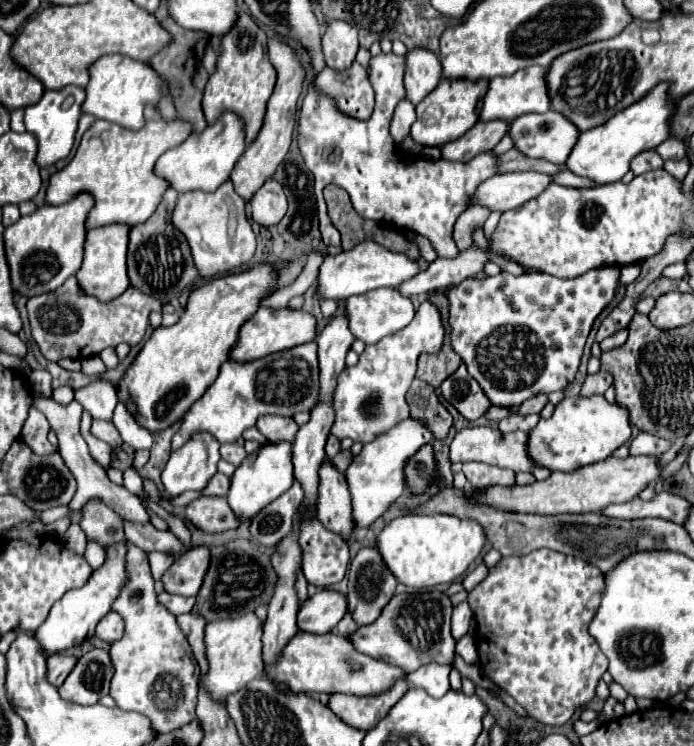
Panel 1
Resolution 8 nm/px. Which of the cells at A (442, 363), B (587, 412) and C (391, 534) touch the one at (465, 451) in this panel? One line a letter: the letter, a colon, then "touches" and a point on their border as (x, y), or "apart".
A: apart
B: touches (527, 451)
C: apart

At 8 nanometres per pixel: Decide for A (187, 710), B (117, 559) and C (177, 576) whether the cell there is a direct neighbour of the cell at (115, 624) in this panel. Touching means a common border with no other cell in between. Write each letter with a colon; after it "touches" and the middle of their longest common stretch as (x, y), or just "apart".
A: touches (123, 625)
B: touches (99, 621)
C: apart

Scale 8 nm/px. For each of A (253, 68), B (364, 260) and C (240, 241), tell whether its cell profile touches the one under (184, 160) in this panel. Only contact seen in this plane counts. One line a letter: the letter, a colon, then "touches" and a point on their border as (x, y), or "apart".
A: touches (237, 115)
B: apart
C: touches (203, 190)

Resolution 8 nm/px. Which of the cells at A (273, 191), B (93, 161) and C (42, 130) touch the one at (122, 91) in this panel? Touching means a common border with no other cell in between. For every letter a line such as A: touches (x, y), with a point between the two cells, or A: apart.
A: apart
B: touches (123, 125)
C: touches (83, 101)

